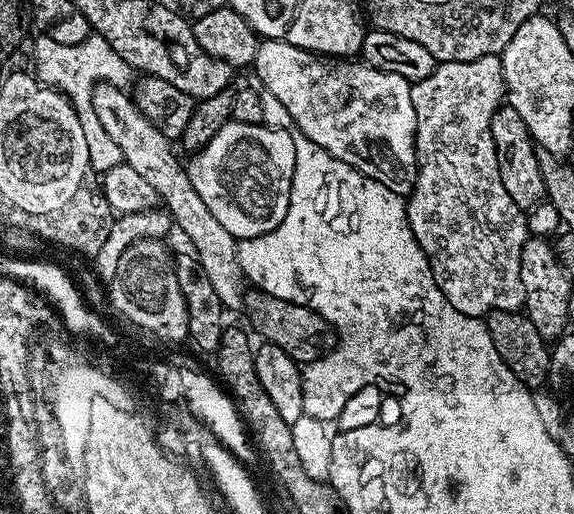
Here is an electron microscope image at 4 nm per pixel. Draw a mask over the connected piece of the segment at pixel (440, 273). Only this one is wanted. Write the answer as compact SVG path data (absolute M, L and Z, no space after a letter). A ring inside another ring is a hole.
M492 53L474 61L442 61L427 79L412 82L411 103L415 107L415 151L417 182L408 194L409 226L425 252L439 291L468 317L484 318L491 311L520 310L525 304L523 279L519 279L519 263L523 243L531 236L525 222L526 210L520 209L507 195L499 175L495 139L491 135L491 119L506 100L501 59Z

